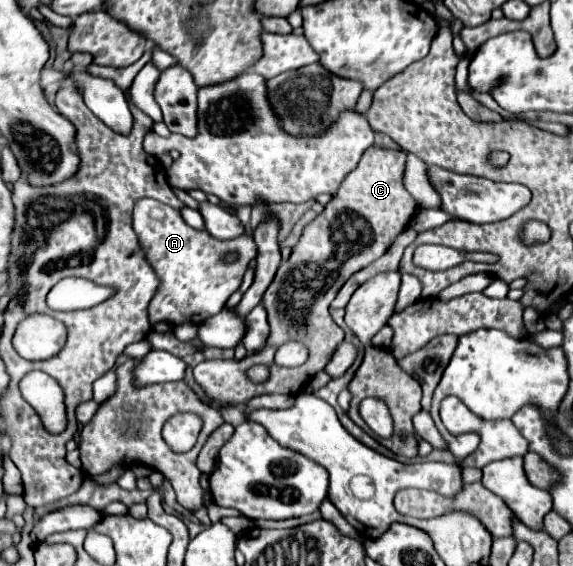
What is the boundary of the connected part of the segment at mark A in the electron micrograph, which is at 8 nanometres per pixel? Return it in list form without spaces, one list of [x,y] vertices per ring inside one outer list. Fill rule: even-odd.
[[[156,199],[136,201],[134,231],[146,251],[146,259],[162,281],[156,297],[148,307],[152,325],[160,321],[166,321],[170,325],[194,321],[196,325],[200,325],[202,321],[206,321],[206,317],[220,313],[228,297],[242,285],[244,271],[258,253],[252,237],[242,235],[232,241],[214,239],[210,237],[210,233],[196,231],[186,225],[180,211]],[[230,253],[236,253],[236,259],[232,263],[224,261],[224,257]]]

